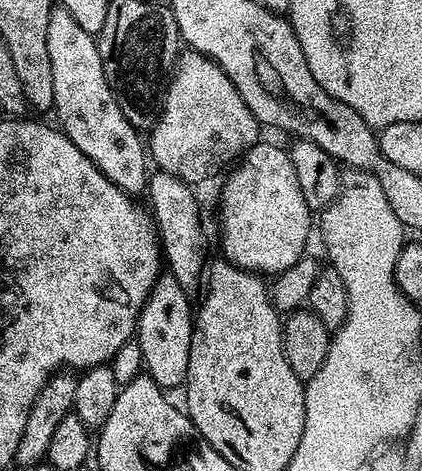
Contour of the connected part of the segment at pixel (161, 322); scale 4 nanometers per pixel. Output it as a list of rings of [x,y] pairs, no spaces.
[[[162,275],[158,277],[149,301],[141,308],[137,320],[135,345],[141,348],[141,357],[145,360],[144,372],[166,391],[185,384],[195,320],[195,309],[192,304],[189,306],[189,297],[190,294],[179,287],[173,277]]]

